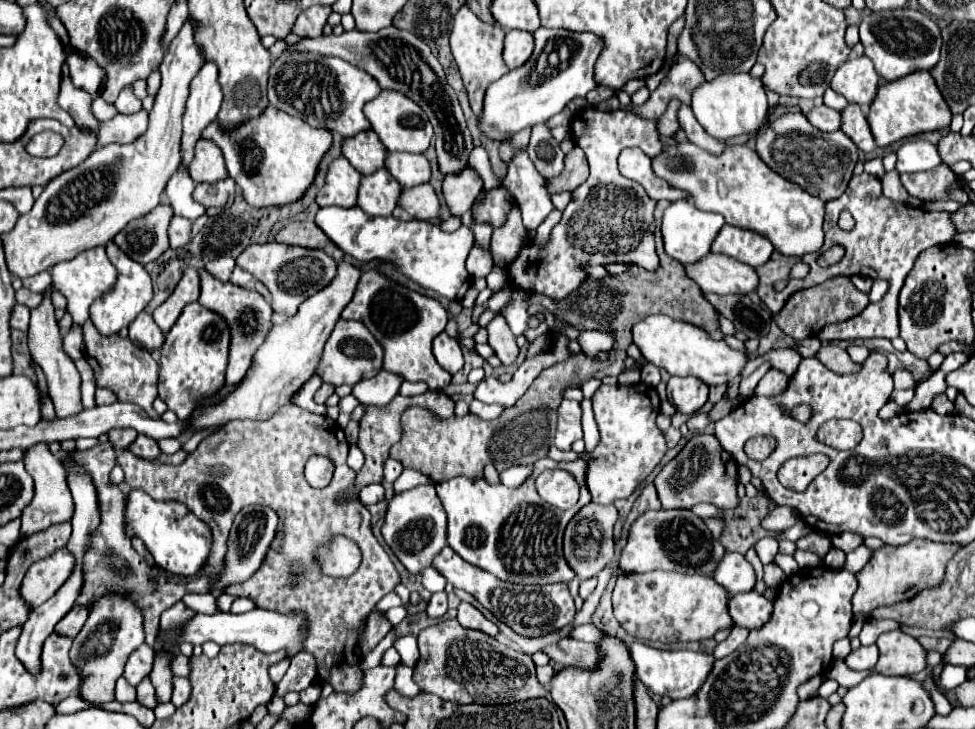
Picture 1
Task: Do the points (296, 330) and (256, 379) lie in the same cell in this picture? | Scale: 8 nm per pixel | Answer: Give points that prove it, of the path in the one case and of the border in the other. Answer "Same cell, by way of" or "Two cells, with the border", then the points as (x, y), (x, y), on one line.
Same cell, by way of (279, 355)

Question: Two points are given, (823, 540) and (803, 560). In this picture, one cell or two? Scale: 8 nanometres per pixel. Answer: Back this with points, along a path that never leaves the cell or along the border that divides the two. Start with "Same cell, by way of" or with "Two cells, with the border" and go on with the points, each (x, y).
Two cells, with the border (797, 550), (808, 550), (824, 558)

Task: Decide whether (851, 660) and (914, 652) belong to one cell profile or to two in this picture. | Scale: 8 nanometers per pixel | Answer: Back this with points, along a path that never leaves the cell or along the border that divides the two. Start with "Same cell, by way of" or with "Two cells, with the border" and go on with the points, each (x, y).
Two cells, with the border (873, 671), (879, 659), (879, 649), (876, 644)

